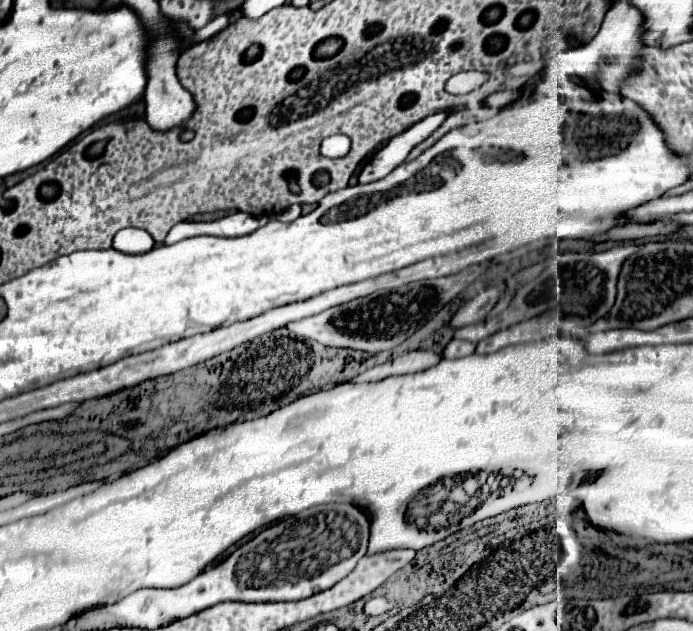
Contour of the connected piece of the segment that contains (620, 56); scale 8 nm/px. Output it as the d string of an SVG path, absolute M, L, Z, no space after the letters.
M625 2L613 4L609 8L609 12L605 14L599 34L589 44L583 44L583 46L571 50L565 72L569 76L597 80L601 84L601 88L619 94L623 82L629 80L631 76L635 76L637 72L641 72L641 68L639 68L639 62L643 60L641 52L643 52L643 48L647 48L641 40L641 34L643 34L643 32L639 32L639 30L643 30L641 24L643 24L643 14L637 8L633 8Z

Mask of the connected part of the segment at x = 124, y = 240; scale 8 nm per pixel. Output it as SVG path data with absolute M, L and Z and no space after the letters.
M123 228L115 234L113 248L125 254L143 254L151 250L151 236L139 228Z

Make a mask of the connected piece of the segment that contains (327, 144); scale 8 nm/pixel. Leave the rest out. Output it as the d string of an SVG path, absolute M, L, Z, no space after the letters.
M343 134L329 136L321 144L321 154L327 158L343 158L345 154L349 154L349 150L351 150L351 140L349 136Z

